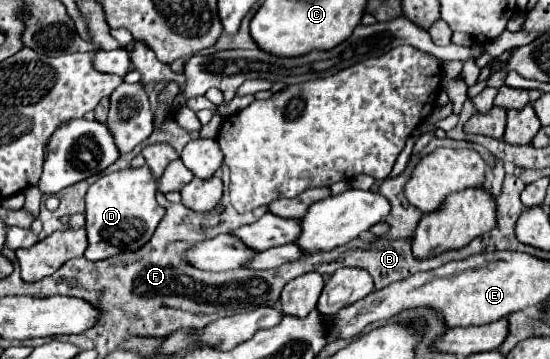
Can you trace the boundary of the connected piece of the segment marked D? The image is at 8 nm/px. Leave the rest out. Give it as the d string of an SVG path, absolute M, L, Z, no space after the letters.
M144 165L140 169L122 169L116 173L102 175L86 193L86 233L88 233L88 249L84 257L88 261L102 261L120 253L134 253L142 245L150 241L158 223L166 215L166 209L156 203L156 179L152 177L150 169Z

